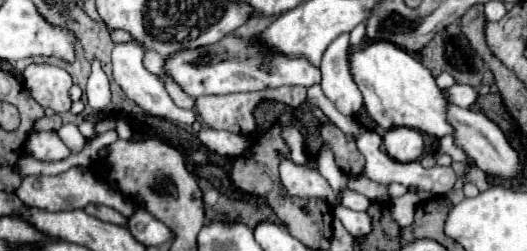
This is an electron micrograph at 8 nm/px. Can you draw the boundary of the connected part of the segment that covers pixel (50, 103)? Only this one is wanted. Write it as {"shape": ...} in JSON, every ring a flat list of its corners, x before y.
{"shape":[[32,63,22,71,24,85,30,95,44,107,56,113,66,113,70,109,68,89,74,85,72,77,66,69,48,65,48,63]]}

